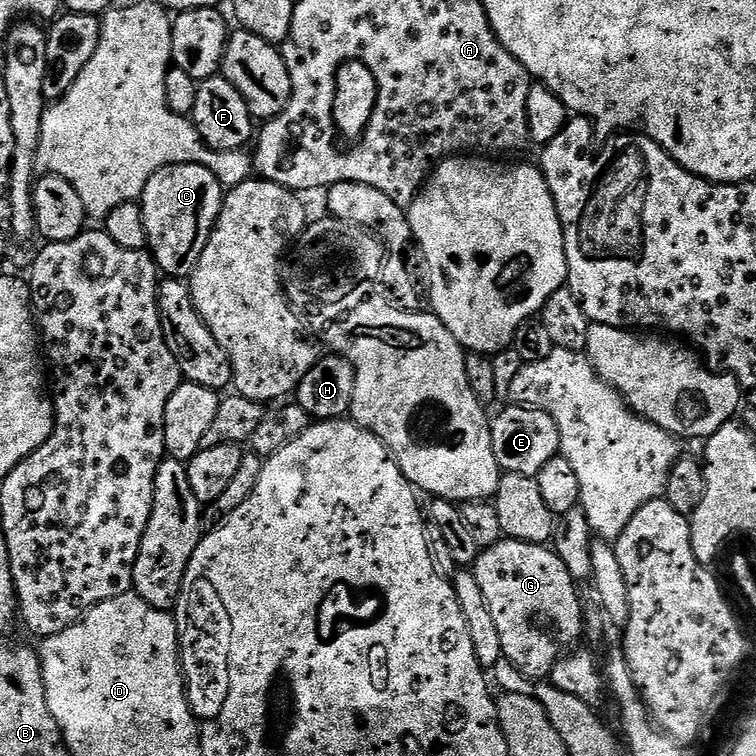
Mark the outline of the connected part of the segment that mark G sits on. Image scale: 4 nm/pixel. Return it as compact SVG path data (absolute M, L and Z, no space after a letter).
M501 538L489 545L477 555L474 571L478 578L478 586L486 597L486 606L490 606L490 615L498 626L498 634L502 637L503 659L509 660L524 676L529 676L532 682L540 682L551 677L552 667L556 659L562 655L560 640L564 646L577 643L580 632L585 631L584 609L582 599L576 593L577 581L572 579L570 570L558 558L551 547L542 544L531 544L526 540Z

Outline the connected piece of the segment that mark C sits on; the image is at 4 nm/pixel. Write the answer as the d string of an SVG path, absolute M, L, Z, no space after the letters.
M172 164L158 170L150 182L146 182L138 203L144 215L147 247L157 269L165 277L191 277L200 255L206 249L207 240L220 217L222 203L220 177L212 171L211 167L203 164Z

